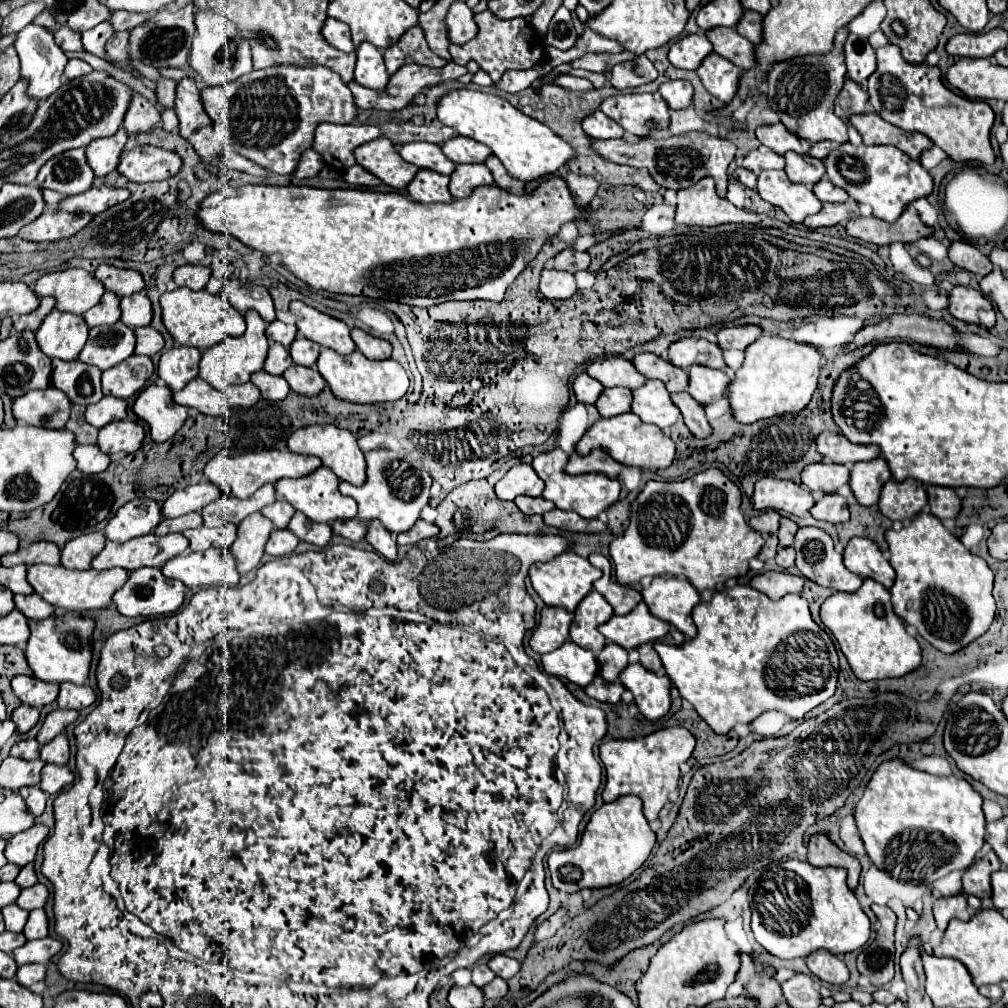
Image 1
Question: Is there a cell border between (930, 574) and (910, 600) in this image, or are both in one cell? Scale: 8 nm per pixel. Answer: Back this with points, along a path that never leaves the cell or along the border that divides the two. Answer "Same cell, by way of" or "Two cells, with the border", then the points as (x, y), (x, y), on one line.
Same cell, by way of (919, 586)

